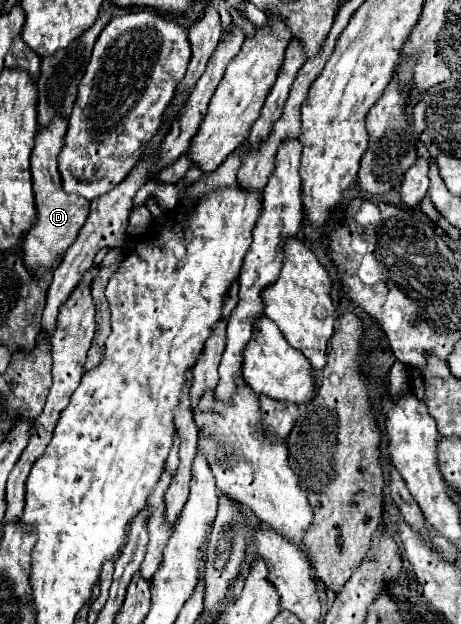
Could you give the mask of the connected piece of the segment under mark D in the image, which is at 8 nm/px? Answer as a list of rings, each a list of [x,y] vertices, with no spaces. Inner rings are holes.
[[[55,116],[45,128],[39,130],[35,138],[35,148],[31,154],[31,174],[33,174],[33,192],[35,192],[35,210],[37,210],[37,220],[33,228],[23,238],[23,252],[25,252],[25,264],[27,268],[41,276],[47,272],[57,256],[63,256],[67,248],[75,242],[81,226],[85,224],[89,216],[89,200],[83,196],[67,196],[61,188],[59,172],[57,172],[57,156],[63,148],[63,136],[67,132],[67,118]]]

